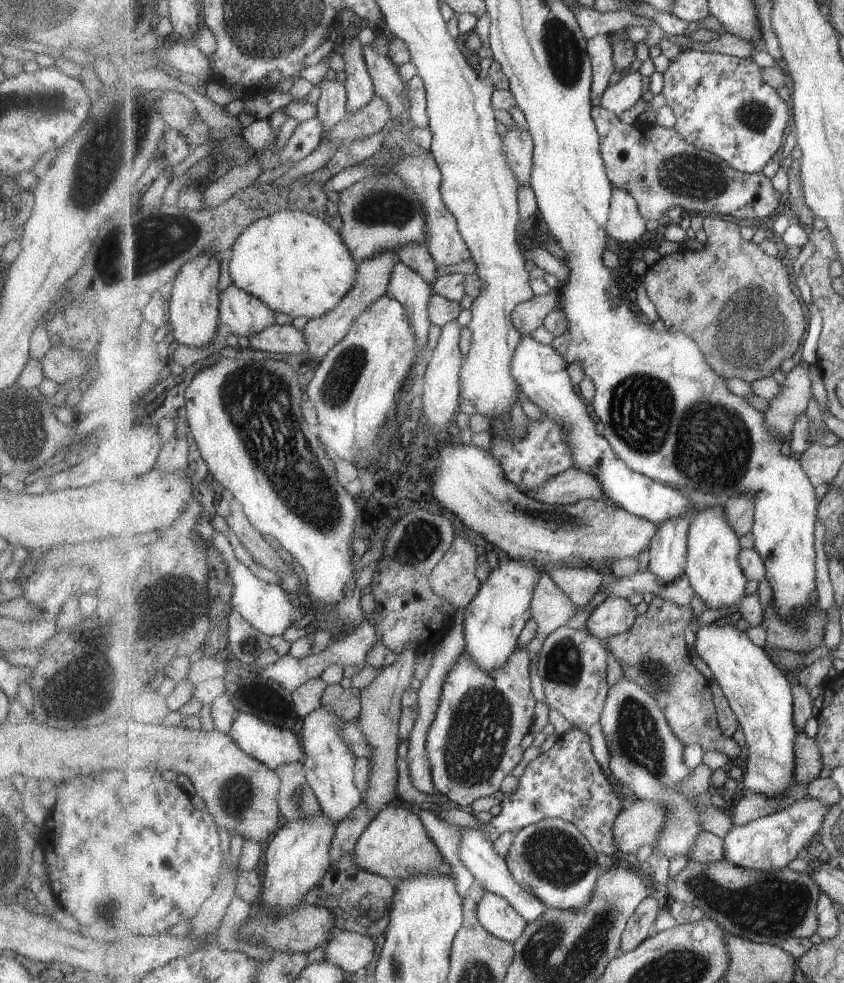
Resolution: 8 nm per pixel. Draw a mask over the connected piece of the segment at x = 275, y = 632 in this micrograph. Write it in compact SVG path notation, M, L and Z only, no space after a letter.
M213 531L212 544L223 556L227 564L227 574L234 585L232 599L229 609L235 609L243 615L243 618L250 622L257 630L264 632L267 636L282 636L283 633L297 622L297 609L291 604L287 591L279 583L267 583L258 579L245 564L241 564L235 556L233 544L227 540L227 536L221 532Z

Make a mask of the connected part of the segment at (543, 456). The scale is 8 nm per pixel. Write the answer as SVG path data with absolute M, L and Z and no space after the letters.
M510 412L499 418L488 418L490 424L491 445L489 452L501 461L505 474L513 484L522 491L533 493L539 488L545 488L549 480L553 480L560 472L567 472L575 467L576 457L573 456L573 448L569 442L569 436L565 434L563 424L557 424L557 420L544 416L538 420L529 420L526 428L526 436L511 437L508 431L512 428Z

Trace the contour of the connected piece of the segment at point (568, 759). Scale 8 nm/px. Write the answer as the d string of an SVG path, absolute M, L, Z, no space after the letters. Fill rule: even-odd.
M571 726L548 751L528 763L519 780L518 789L507 795L500 805L501 813L481 828L491 841L496 842L505 832L519 832L538 821L555 818L575 824L598 854L611 858L619 855L619 842L615 838L613 826L625 810L626 803L616 794L604 774L593 752L589 733Z

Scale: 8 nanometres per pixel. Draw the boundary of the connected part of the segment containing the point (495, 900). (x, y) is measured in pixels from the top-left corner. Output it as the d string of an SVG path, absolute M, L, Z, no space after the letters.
M486 892L478 902L478 920L487 932L513 944L521 939L529 923L504 897Z

